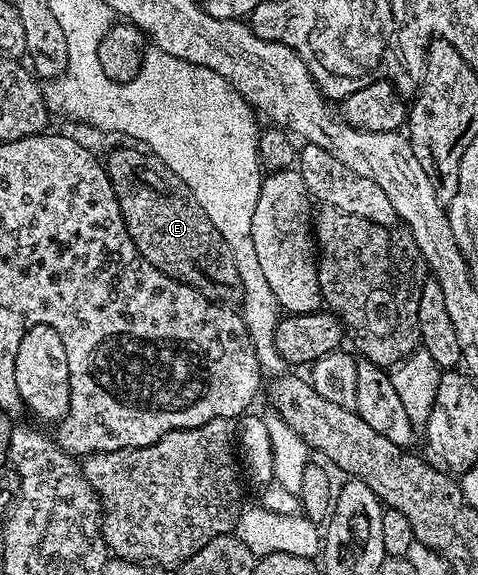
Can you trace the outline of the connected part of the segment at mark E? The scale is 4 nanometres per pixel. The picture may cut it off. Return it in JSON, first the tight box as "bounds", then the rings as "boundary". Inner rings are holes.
{"bounds":[104,148,239,304],"boundary":[[[133,148],[137,150],[113,150],[109,154],[109,162],[104,163],[104,168],[109,174],[109,179],[111,180],[111,184],[113,185],[113,191],[115,192],[115,196],[119,200],[119,208],[123,212],[123,220],[125,221],[125,227],[127,228],[127,232],[131,236],[131,240],[137,245],[139,248],[139,252],[144,258],[148,260],[155,268],[159,268],[159,272],[163,272],[167,276],[171,276],[172,278],[176,278],[179,282],[185,282],[191,288],[195,288],[199,291],[199,293],[204,298],[209,298],[212,302],[218,304],[233,304],[238,301],[239,298],[239,283],[237,280],[237,269],[235,268],[235,264],[230,259],[228,250],[225,249],[225,242],[216,236],[210,236],[210,238],[205,238],[205,230],[207,232],[213,230],[213,225],[211,224],[211,220],[207,220],[207,216],[203,212],[203,208],[199,208],[199,204],[197,201],[193,199],[193,197],[189,194],[189,189],[185,187],[184,184],[179,180],[179,176],[175,176],[175,172],[171,172],[161,161],[157,158],[154,158],[152,154],[146,152],[141,148]]]}

